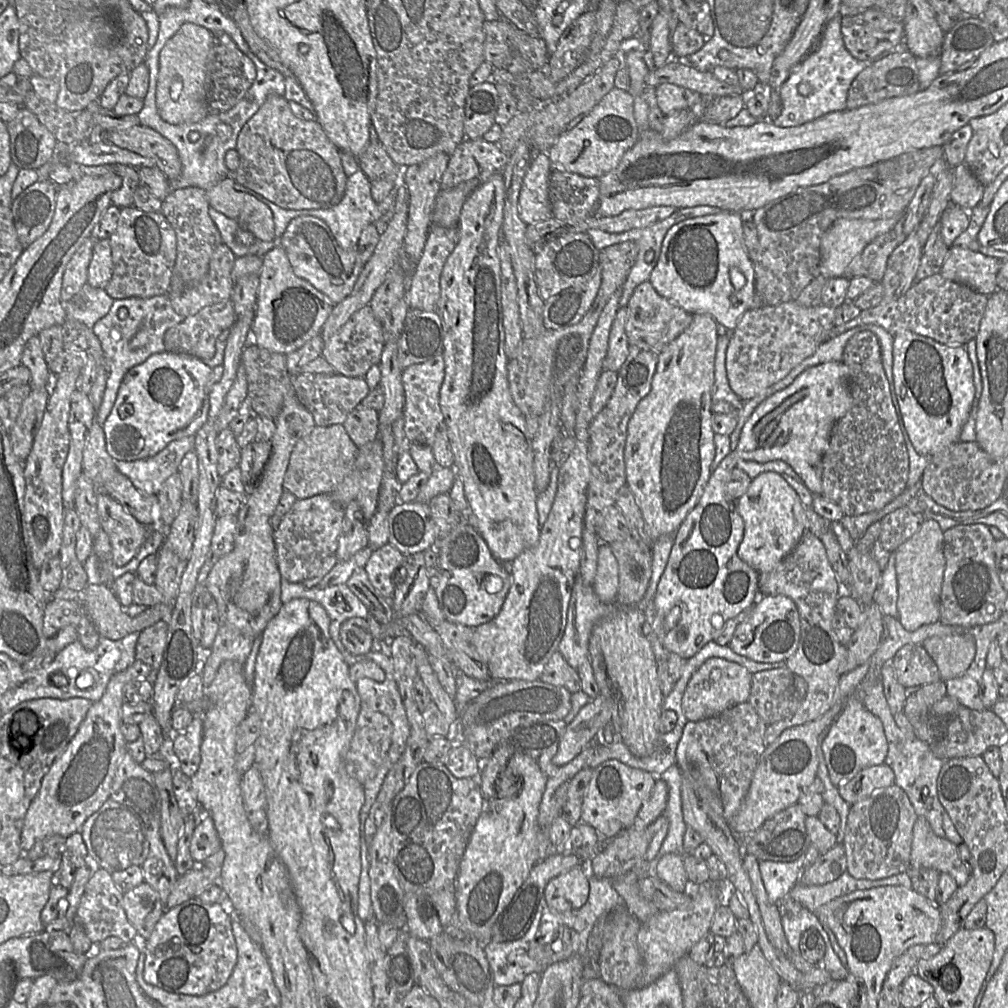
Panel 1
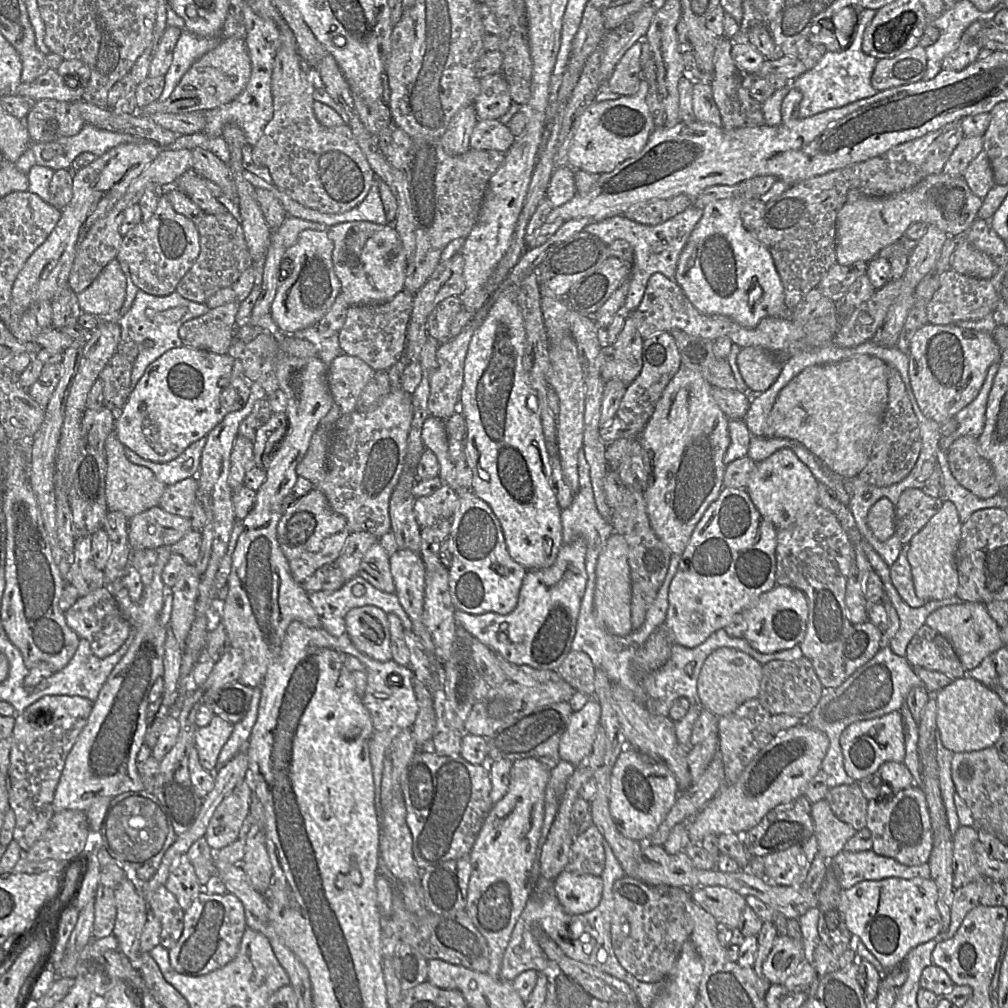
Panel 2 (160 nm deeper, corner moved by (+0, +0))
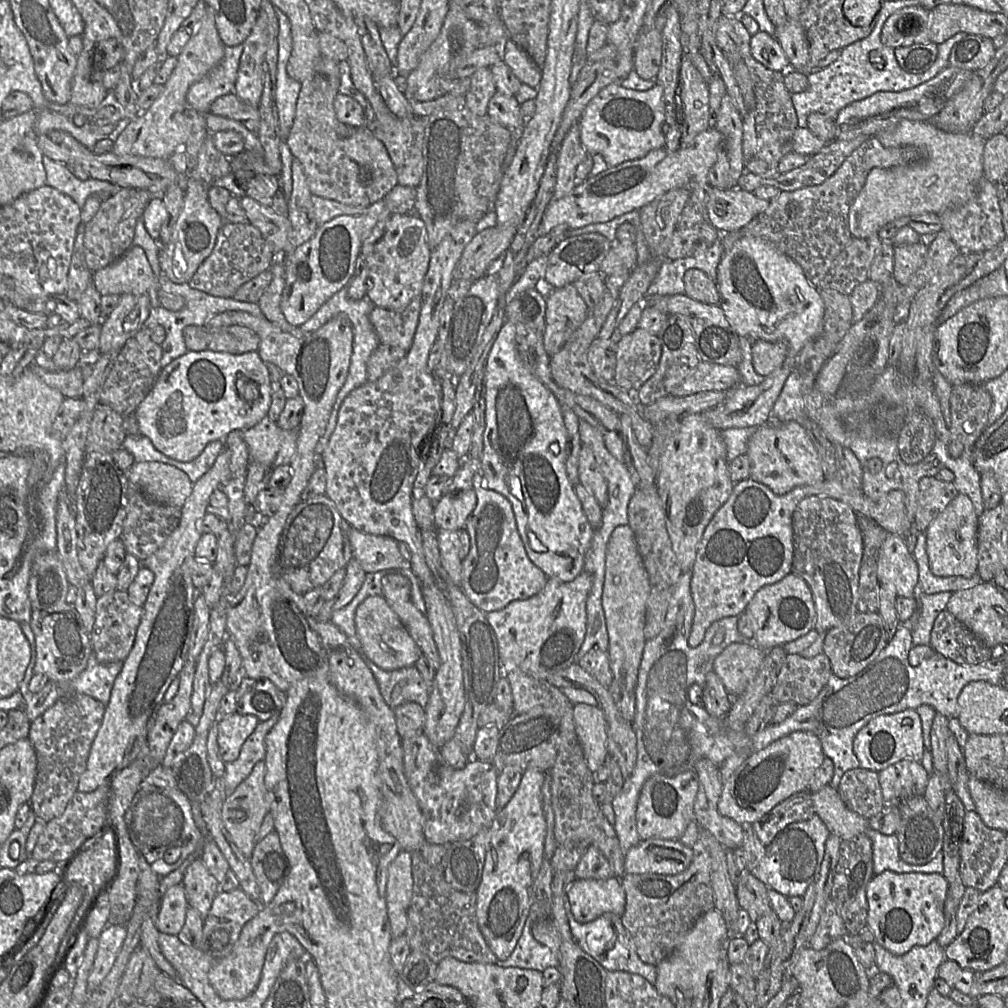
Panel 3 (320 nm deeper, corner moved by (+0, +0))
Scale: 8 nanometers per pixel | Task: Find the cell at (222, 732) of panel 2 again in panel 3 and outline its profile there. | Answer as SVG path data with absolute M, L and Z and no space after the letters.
M236 712L218 719L215 723L218 729L217 743L224 763L238 758L243 743L259 723L260 720L254 715Z

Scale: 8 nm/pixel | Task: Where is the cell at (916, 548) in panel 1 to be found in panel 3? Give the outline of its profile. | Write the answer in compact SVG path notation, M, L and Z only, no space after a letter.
M958 494L925 530L926 553L930 571L935 576L971 577L977 572L978 516L971 499Z

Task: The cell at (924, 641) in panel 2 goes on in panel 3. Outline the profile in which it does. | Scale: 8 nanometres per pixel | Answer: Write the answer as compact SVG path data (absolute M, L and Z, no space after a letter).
M946 611L938 615L934 622L929 646L961 665L978 665L992 658L992 649Z

